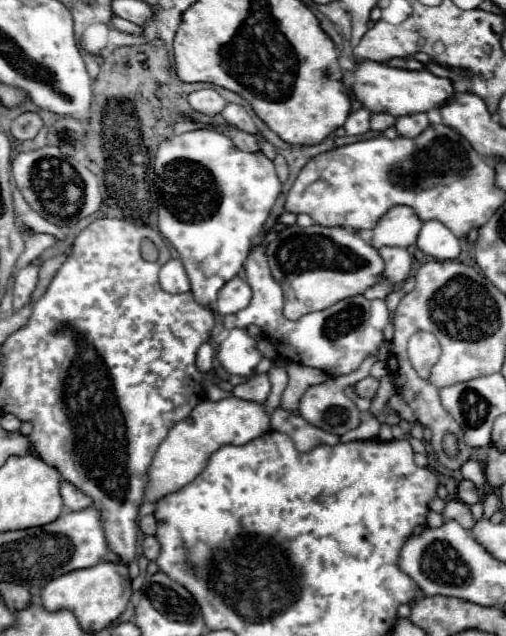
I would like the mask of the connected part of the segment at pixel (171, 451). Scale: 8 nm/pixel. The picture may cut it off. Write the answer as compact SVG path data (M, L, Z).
M223 398L219 402L201 400L193 412L173 424L167 438L159 444L157 454L149 466L149 480L145 490L147 502L159 502L169 492L177 492L185 484L189 484L207 464L207 458L223 444L247 444L253 438L269 432L269 414L257 402L247 402L239 398Z

